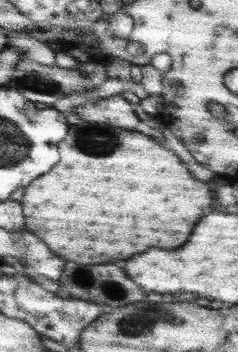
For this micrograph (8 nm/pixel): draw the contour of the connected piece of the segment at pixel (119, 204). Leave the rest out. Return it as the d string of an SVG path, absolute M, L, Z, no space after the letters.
M101 123L69 125L57 144L59 162L43 176L33 180L21 198L25 228L35 232L45 246L63 260L75 264L101 264L125 260L147 248L179 248L191 234L197 220L209 212L213 192L183 166L183 162L153 142L149 136Z

